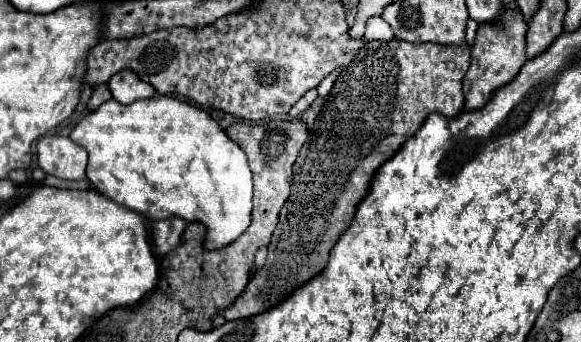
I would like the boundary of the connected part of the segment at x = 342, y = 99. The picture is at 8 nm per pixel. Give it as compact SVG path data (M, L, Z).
M403 40L393 42L367 42L363 54L343 70L327 102L323 104L321 114L315 118L313 128L309 130L309 140L303 144L299 158L293 164L293 182L291 196L281 208L279 224L269 242L269 256L261 270L255 270L249 286L235 300L235 304L223 310L225 320L241 320L255 314L261 314L271 308L271 282L273 282L273 306L281 304L291 296L299 286L321 274L327 266L327 258L339 236L349 228L359 202L367 196L375 172L389 160L393 154L409 140L425 122L431 112L437 112L445 118L455 118L463 110L463 90L461 80L469 68L469 50L467 48L443 48L439 44L407 44Z

